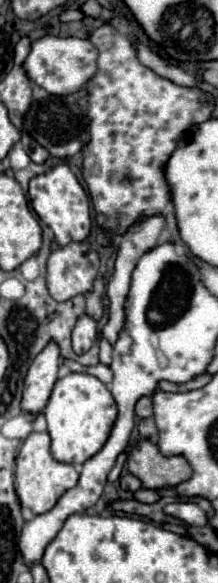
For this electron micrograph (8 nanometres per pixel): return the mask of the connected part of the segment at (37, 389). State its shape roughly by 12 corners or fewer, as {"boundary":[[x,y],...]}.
{"boundary":[[56,342],[34,358],[22,398],[24,412],[44,410],[56,382]]}

